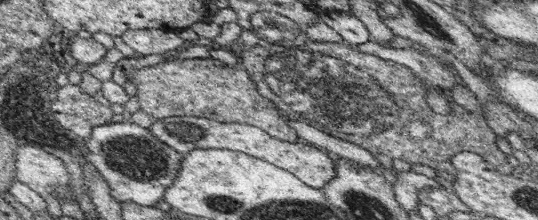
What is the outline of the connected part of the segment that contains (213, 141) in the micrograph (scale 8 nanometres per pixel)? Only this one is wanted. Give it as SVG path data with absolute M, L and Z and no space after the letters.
M165 117L165 119L153 123L148 131L181 155L189 153L198 145L211 150L225 149L253 155L253 157L291 172L302 183L315 190L323 190L337 175L336 163L329 153L325 153L305 141L280 141L249 124L220 123L220 121L211 121L211 119L205 121L205 119L197 119L197 117Z

